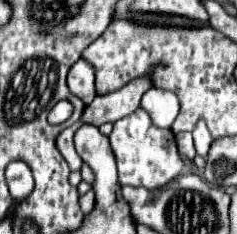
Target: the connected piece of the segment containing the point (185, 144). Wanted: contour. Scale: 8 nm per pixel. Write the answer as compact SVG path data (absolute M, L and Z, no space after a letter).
M178 133L176 143L178 143L178 149L182 155L186 155L188 159L194 159L196 151L194 151L194 143L192 143L192 133Z

